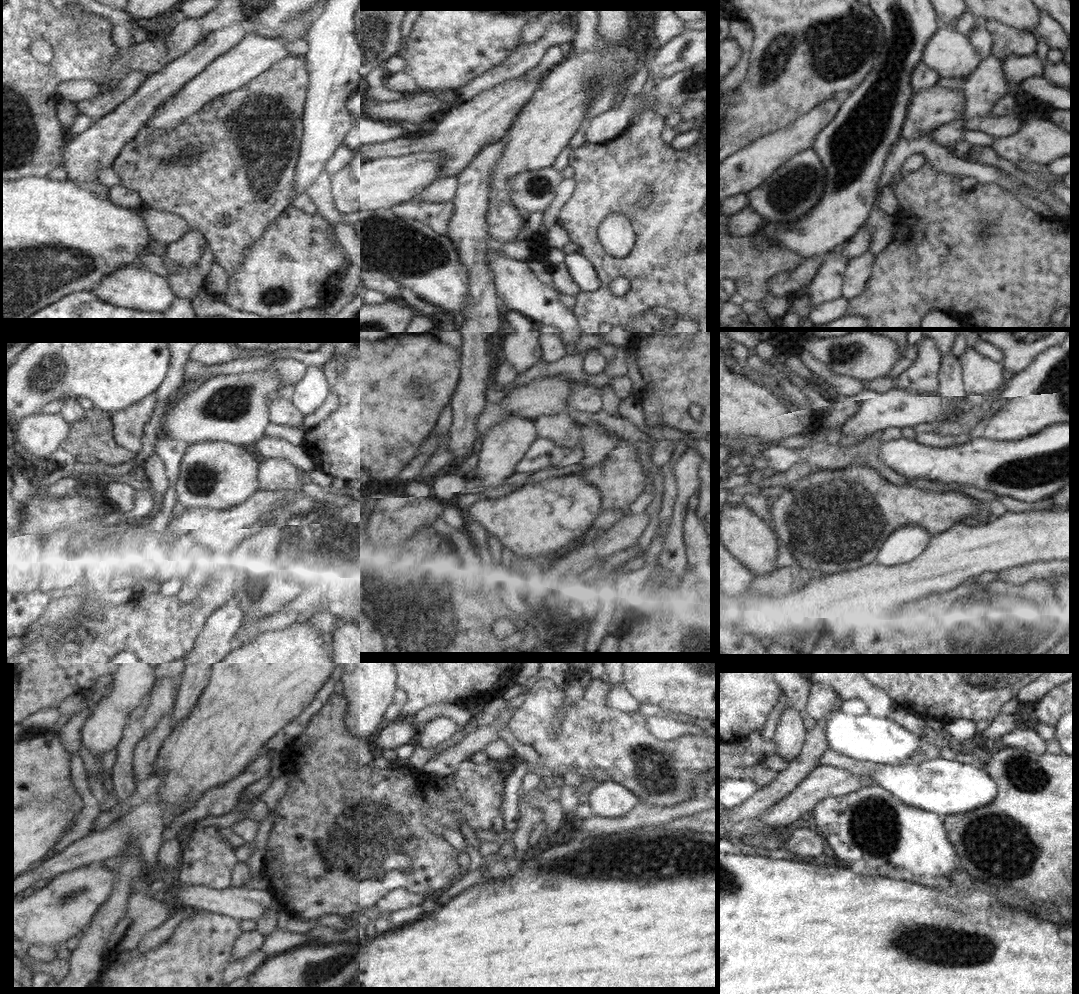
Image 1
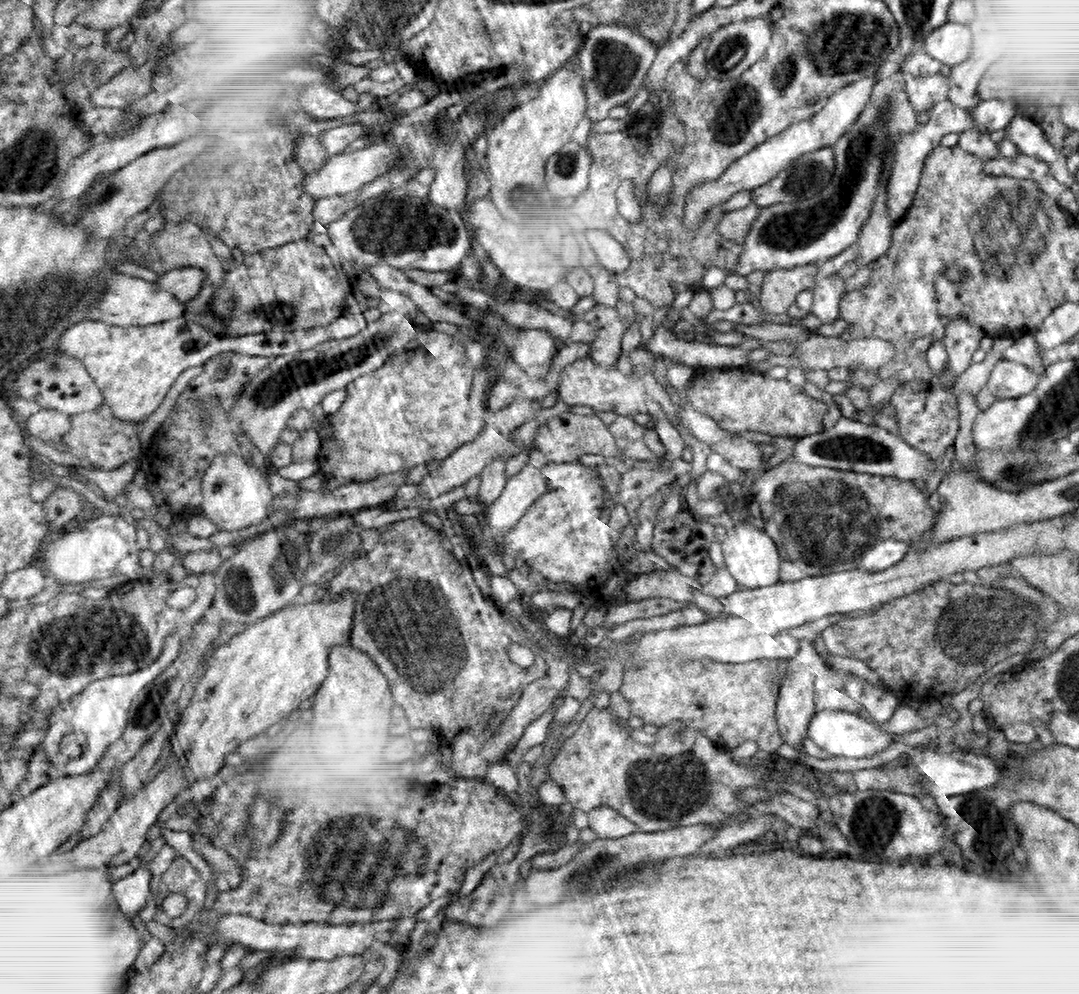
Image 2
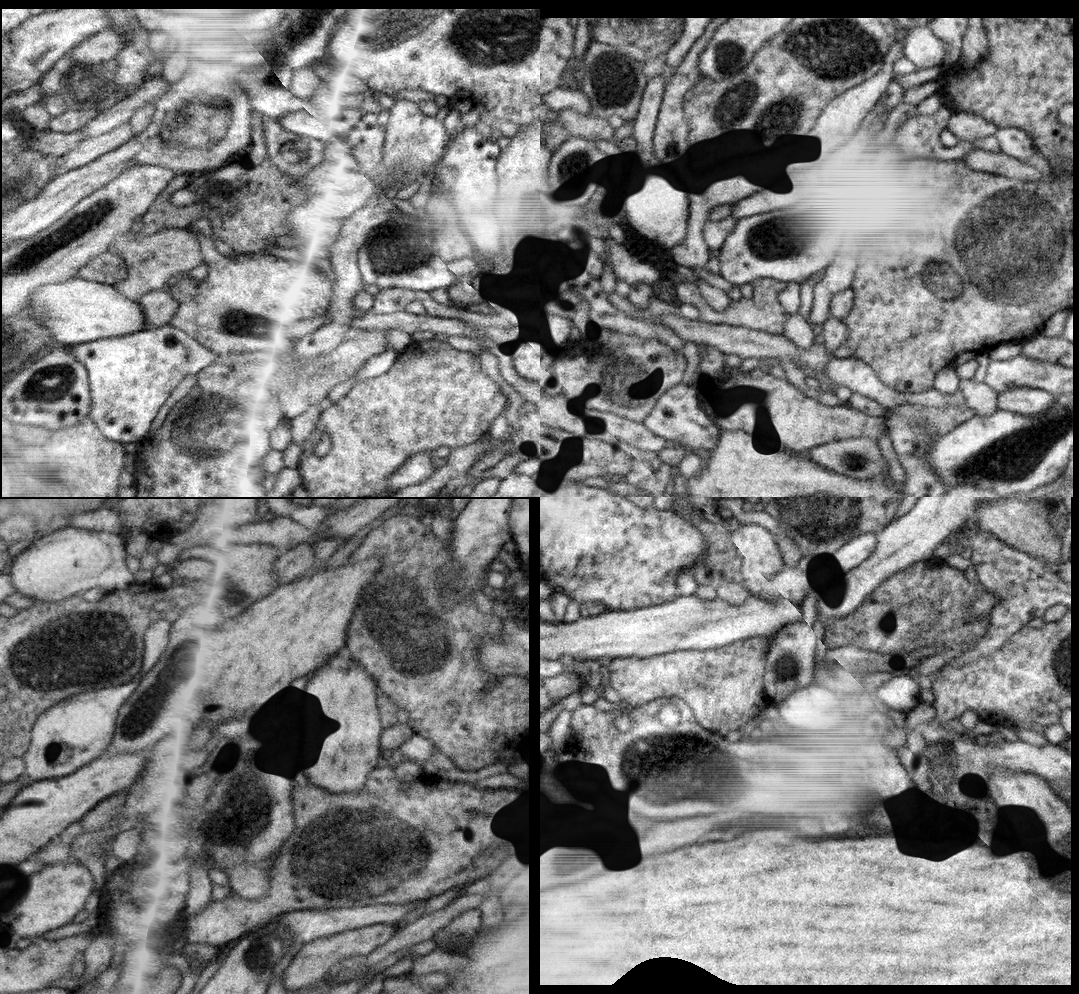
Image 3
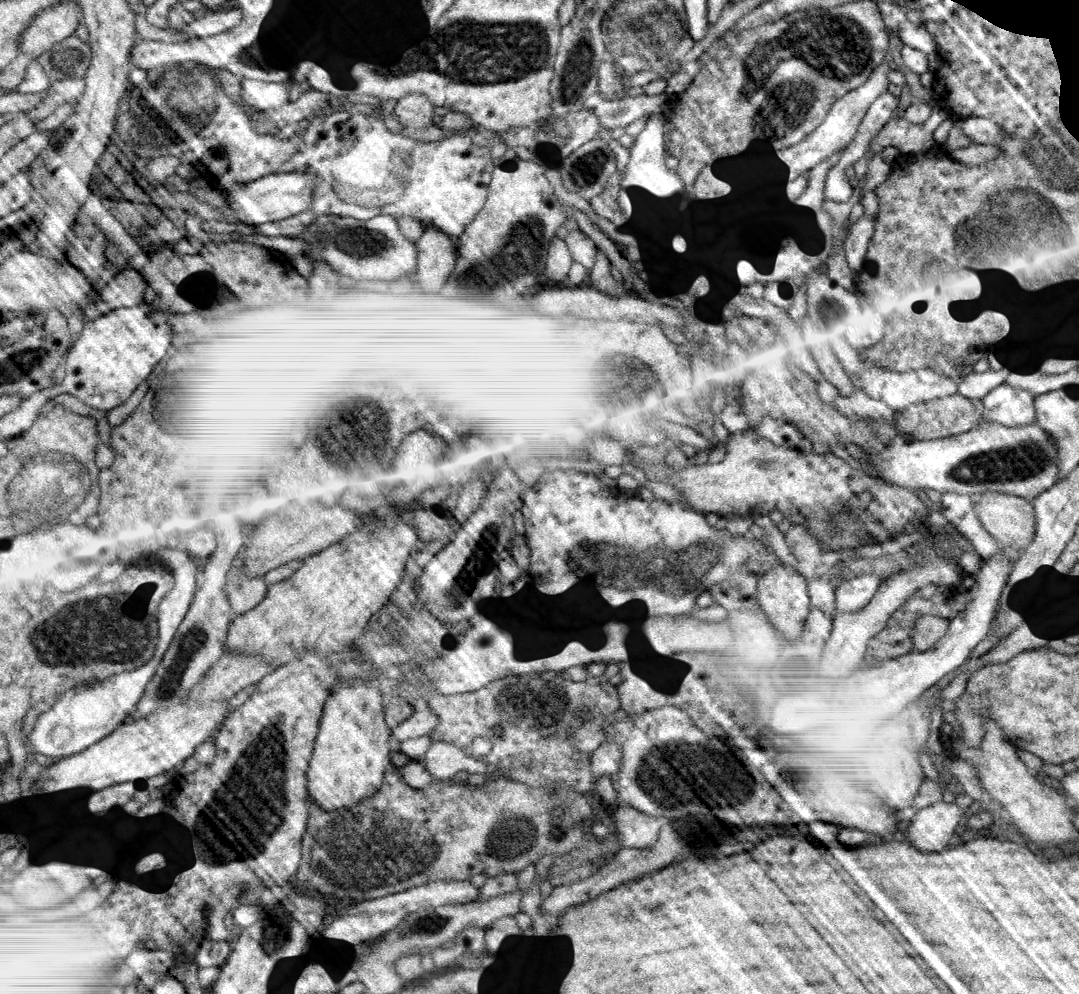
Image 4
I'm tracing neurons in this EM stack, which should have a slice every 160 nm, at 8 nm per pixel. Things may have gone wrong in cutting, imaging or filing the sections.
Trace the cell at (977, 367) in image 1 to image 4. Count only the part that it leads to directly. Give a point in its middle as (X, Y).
(1064, 414)

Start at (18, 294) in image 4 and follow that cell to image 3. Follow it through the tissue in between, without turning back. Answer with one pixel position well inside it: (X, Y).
(79, 311)

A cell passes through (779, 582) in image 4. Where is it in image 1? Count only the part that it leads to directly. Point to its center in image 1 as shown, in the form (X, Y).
(753, 543)

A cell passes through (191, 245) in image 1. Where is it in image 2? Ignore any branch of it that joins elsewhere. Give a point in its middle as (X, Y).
(187, 284)

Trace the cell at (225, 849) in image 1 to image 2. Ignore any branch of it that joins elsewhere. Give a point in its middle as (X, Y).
(182, 878)

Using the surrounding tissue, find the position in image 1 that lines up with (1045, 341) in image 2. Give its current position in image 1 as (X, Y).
(1028, 343)

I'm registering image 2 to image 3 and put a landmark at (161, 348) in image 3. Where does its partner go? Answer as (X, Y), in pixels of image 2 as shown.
(165, 331)

